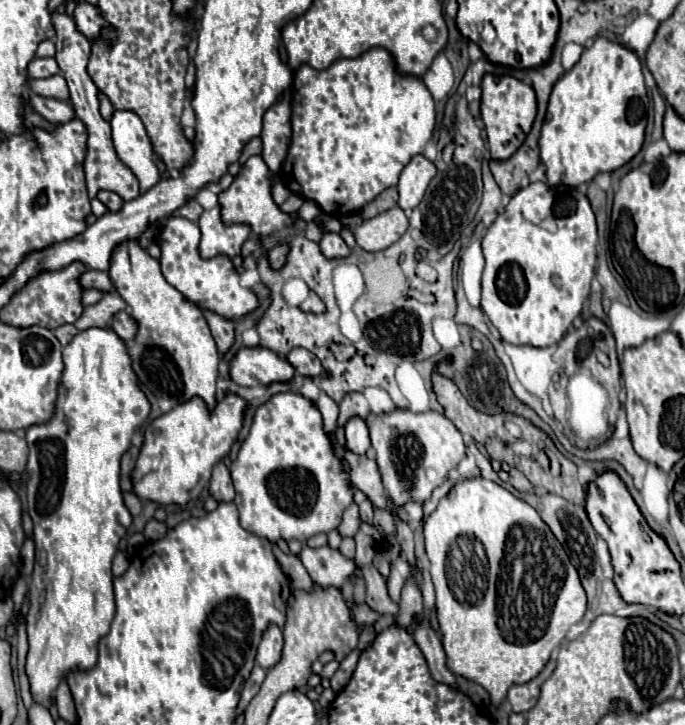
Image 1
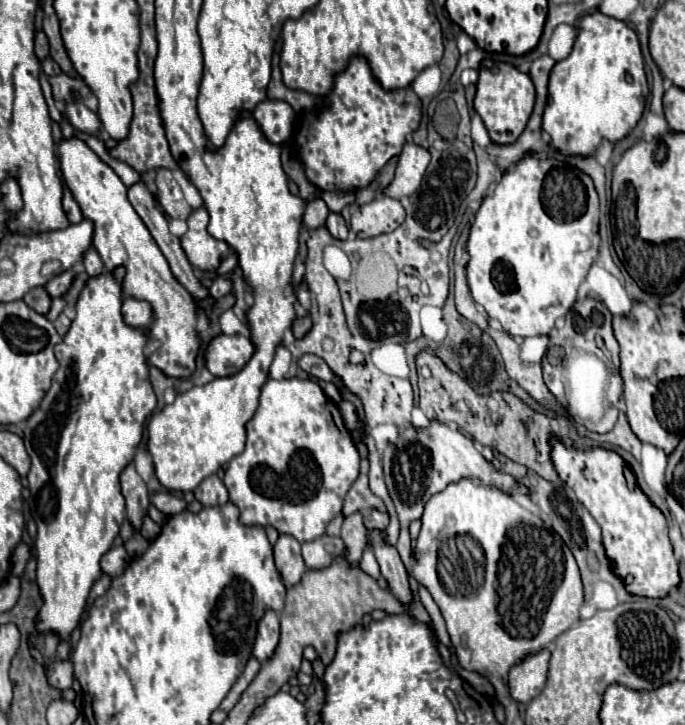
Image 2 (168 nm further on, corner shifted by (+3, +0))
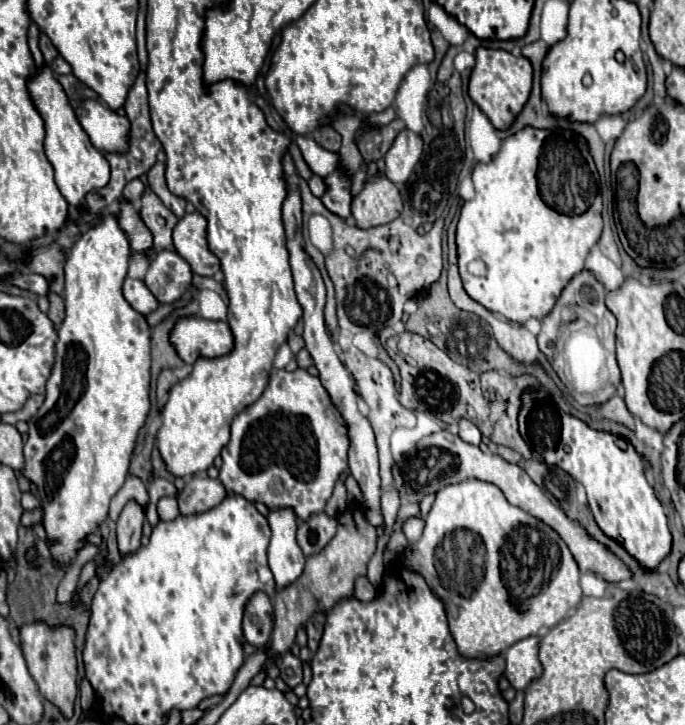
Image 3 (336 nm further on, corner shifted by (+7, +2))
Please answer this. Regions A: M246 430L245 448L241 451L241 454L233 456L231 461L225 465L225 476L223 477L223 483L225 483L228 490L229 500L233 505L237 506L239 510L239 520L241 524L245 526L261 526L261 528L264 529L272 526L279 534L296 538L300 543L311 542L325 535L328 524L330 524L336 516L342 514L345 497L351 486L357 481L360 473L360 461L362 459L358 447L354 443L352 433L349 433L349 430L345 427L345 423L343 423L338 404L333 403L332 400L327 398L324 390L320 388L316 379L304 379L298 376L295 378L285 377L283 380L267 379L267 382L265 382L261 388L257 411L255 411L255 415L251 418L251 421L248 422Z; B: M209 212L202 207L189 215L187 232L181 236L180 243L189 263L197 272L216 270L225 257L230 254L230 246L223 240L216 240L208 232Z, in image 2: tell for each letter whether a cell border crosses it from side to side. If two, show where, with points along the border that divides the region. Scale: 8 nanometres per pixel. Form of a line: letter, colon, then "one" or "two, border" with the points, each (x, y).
A: one
B: one

